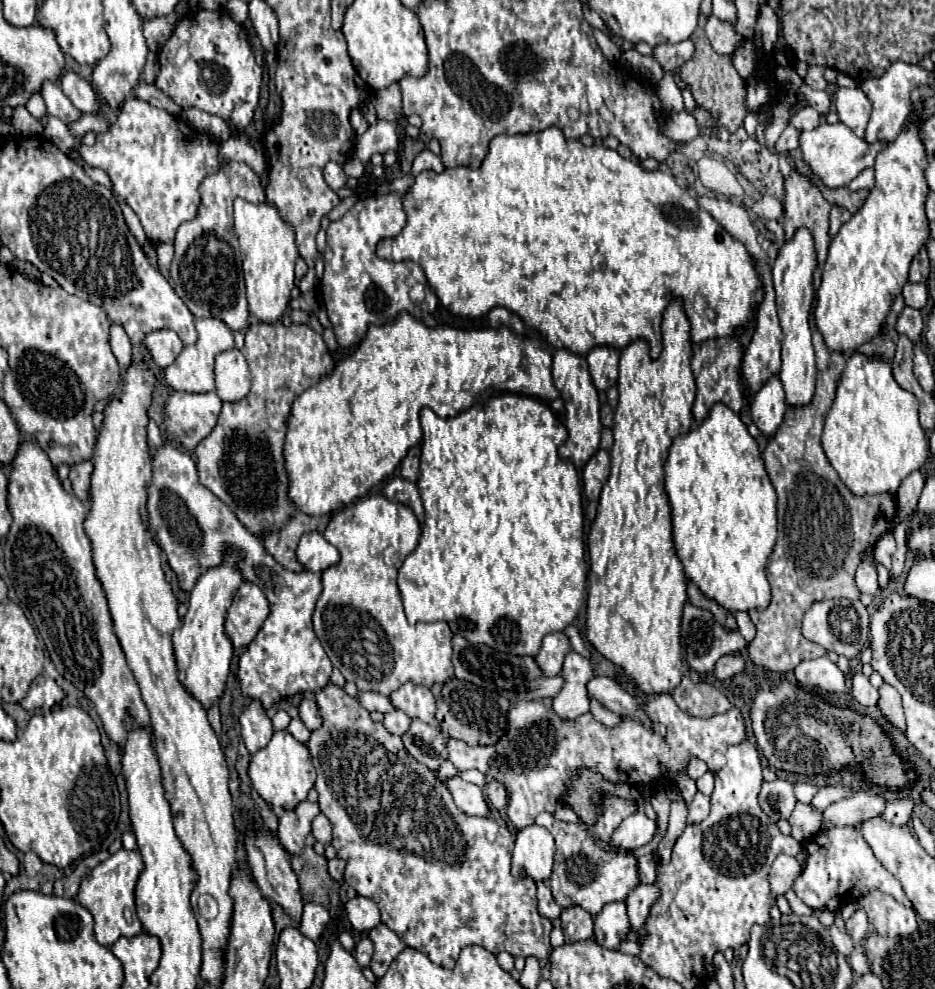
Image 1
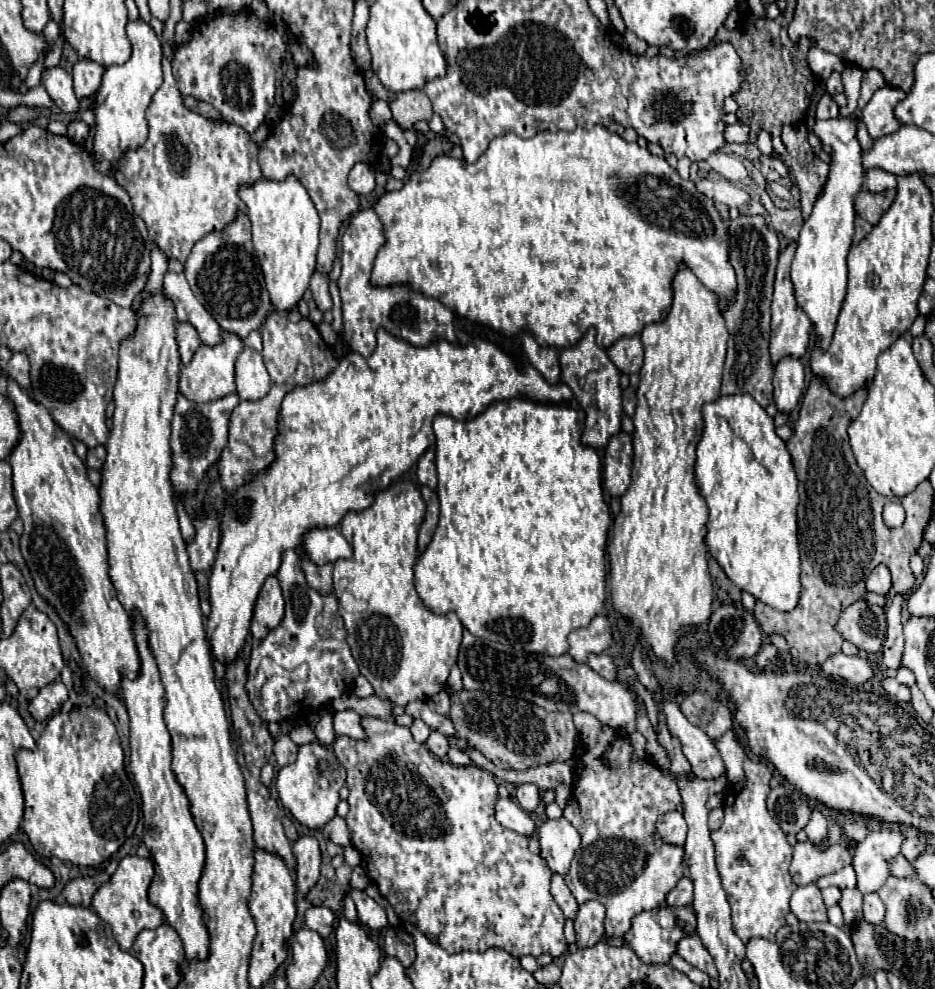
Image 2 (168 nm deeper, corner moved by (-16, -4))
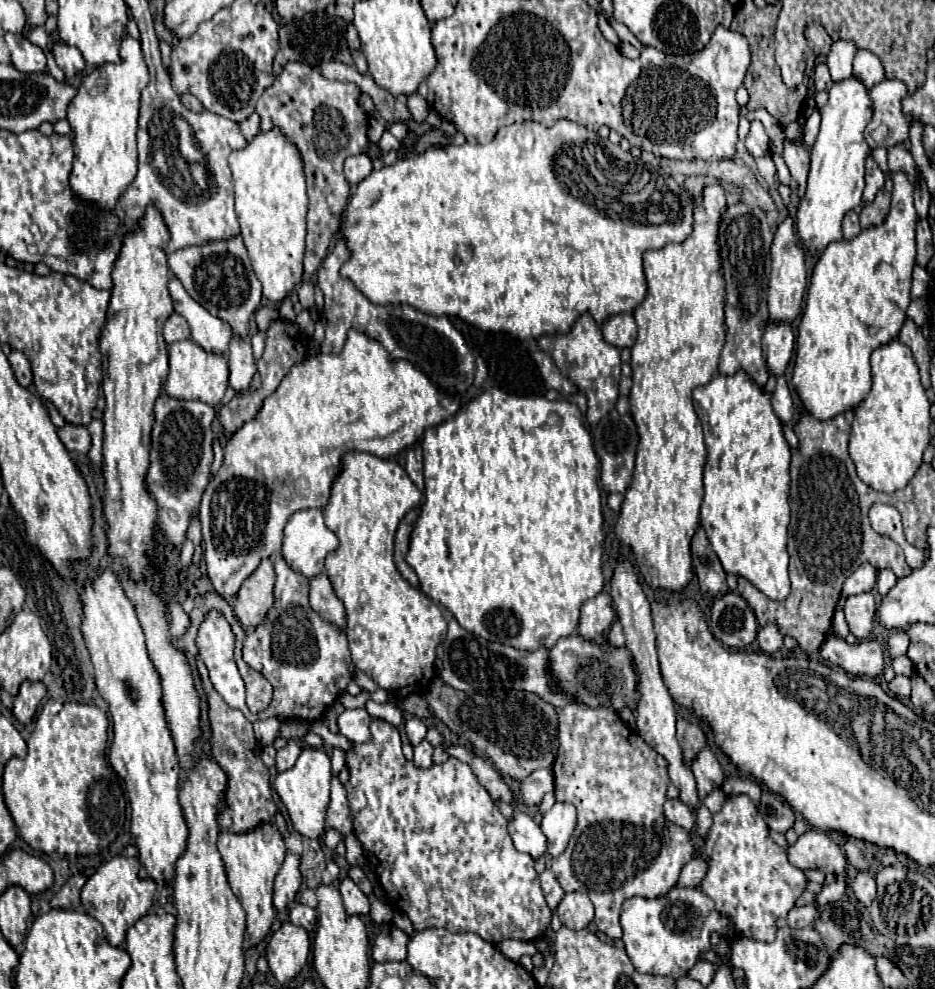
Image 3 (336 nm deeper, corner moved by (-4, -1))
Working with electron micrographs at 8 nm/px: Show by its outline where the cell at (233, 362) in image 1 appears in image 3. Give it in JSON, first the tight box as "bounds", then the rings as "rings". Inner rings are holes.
{"bounds":[228,336,256,392],"rings":[[[232,336],[228,350],[228,366],[230,366],[230,386],[236,392],[248,390],[252,376],[256,374],[256,362],[252,358],[252,346],[248,340]]]}

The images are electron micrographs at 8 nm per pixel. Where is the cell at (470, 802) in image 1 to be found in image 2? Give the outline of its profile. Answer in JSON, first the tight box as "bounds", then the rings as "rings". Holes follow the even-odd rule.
{"bounds":[494,797,536,835],"rings":[[[496,797],[494,815],[496,815],[496,821],[506,829],[512,829],[512,831],[516,831],[520,835],[532,835],[534,833],[536,825],[534,825],[532,817],[508,797],[506,799],[504,797]]]}

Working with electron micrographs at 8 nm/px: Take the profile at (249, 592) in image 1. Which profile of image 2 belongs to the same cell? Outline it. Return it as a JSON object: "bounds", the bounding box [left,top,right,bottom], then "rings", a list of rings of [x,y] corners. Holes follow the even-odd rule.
{"bounds":[252,577,284,641],"rings":[[[268,577],[262,585],[262,591],[258,595],[258,601],[254,605],[254,617],[252,617],[252,637],[254,641],[262,641],[272,629],[280,625],[284,617],[284,599],[276,577]]]}

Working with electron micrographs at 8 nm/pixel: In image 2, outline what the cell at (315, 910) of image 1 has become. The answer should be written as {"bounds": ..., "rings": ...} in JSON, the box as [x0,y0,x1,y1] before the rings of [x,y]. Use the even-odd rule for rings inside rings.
{"bounds":[306,907,334,939],"rings":[[[310,907],[306,911],[306,927],[328,939],[334,929],[334,913],[328,907]]]}

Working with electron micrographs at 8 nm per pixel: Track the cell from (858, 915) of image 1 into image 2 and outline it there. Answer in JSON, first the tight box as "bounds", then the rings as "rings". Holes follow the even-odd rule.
{"bounds":[864,893,884,925],"rings":[[[878,893],[864,895],[864,921],[870,925],[880,925],[884,921],[884,903]]]}

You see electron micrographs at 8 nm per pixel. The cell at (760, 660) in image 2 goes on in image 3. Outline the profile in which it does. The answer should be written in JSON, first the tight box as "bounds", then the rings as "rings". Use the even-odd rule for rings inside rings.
{"bounds":[758,624,784,654],"rings":[[[766,624],[766,626],[760,628],[758,644],[760,644],[762,652],[774,654],[776,650],[782,648],[782,642],[784,642],[784,634],[780,632],[780,628],[776,624]]]}

